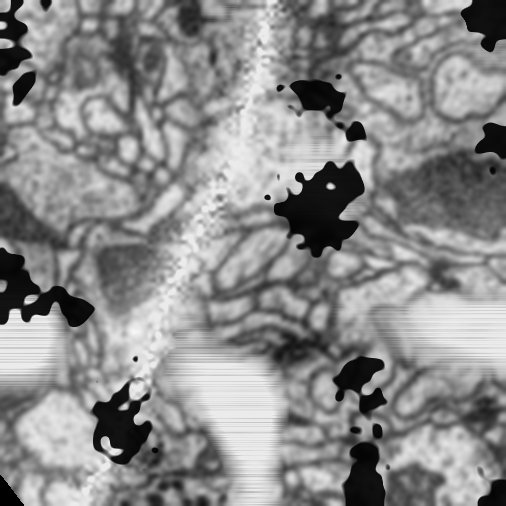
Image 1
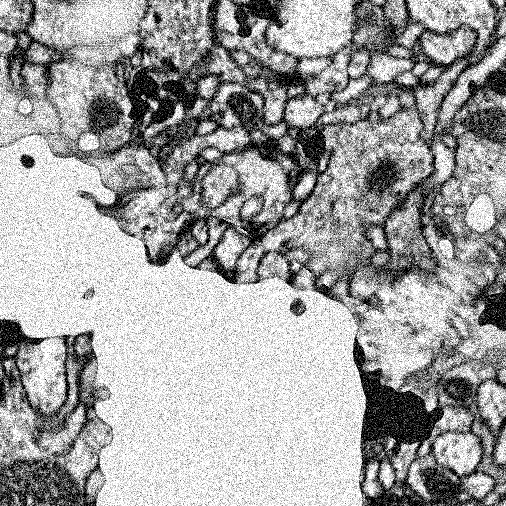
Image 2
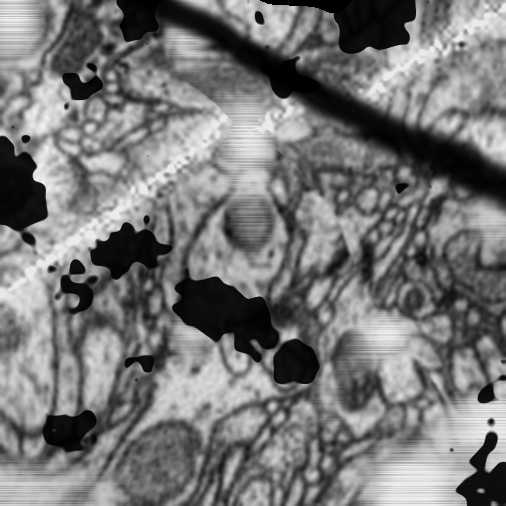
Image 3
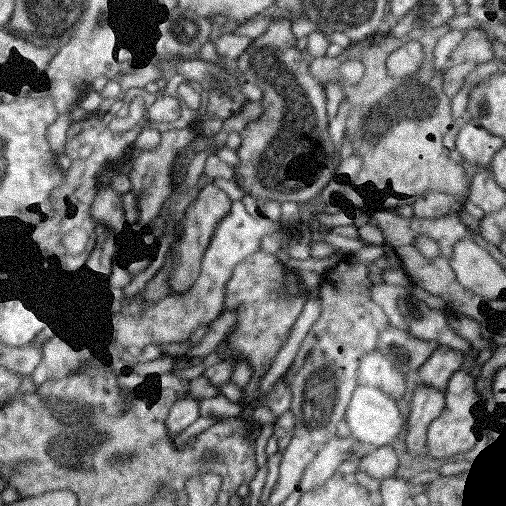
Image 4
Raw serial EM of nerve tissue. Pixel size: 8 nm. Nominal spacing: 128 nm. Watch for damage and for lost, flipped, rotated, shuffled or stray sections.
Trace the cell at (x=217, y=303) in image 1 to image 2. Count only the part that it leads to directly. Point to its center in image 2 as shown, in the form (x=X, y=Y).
(x=228, y=249)

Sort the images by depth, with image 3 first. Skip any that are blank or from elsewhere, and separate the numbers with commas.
3, 4, 1, 2

